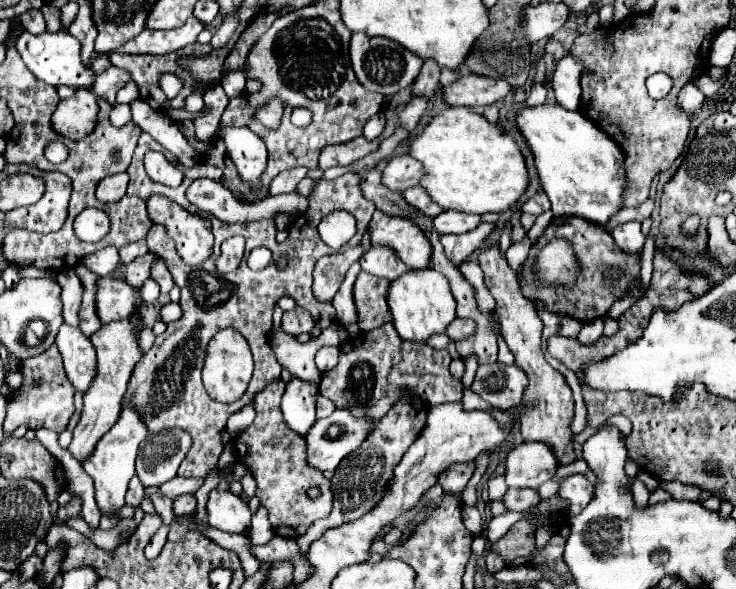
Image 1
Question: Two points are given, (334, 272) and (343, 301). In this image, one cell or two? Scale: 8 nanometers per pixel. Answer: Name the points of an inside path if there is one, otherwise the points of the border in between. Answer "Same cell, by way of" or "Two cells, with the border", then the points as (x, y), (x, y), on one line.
Two cells, with the border (330, 301), (332, 301), (336, 292), (340, 289), (347, 271), (359, 261)

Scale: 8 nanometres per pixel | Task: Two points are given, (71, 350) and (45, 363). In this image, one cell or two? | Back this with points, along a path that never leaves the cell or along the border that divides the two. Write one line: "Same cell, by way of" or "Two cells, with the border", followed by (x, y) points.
Two cells, with the border (55, 345), (58, 347), (58, 350), (60, 350), (60, 354), (63, 358), (63, 365), (68, 380), (70, 380), (72, 386), (74, 386), (75, 391)

